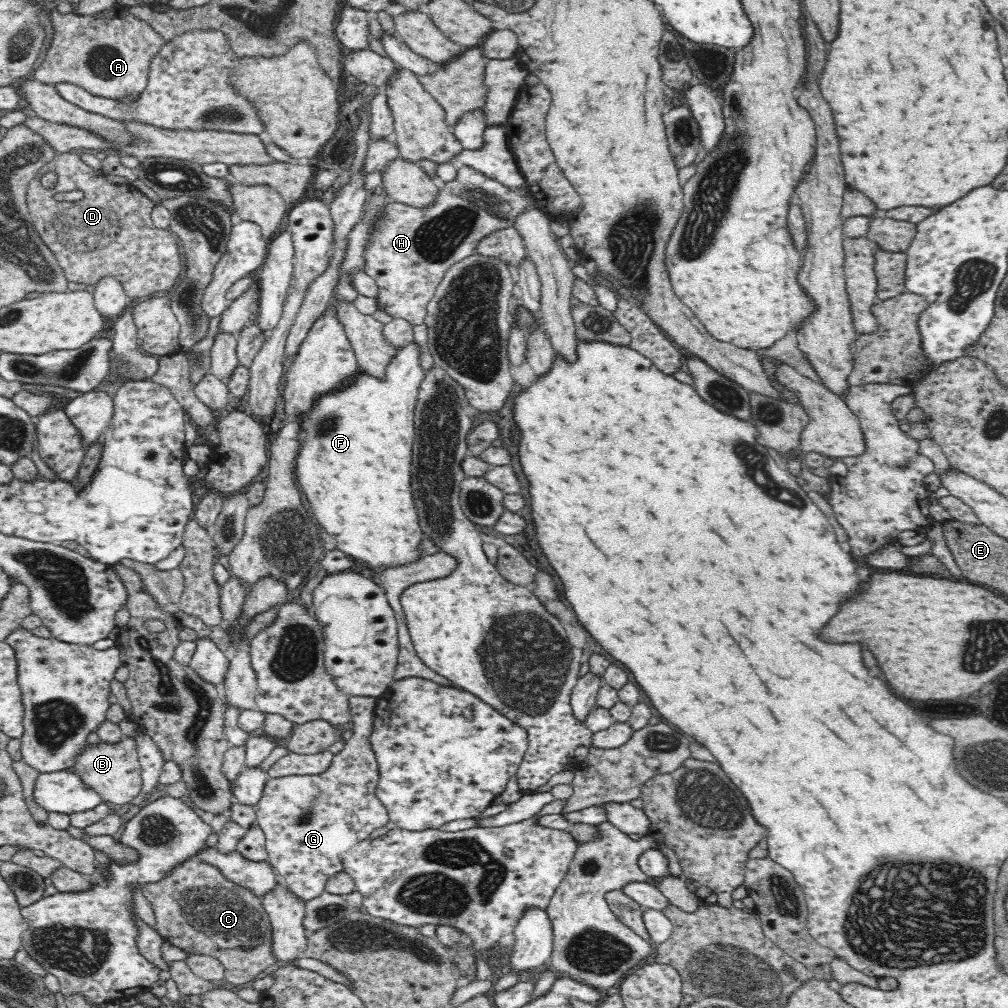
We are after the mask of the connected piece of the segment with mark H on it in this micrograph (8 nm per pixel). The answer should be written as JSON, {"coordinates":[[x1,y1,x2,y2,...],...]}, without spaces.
{"coordinates":[[466,165,457,170,456,178,454,178,454,180,450,180,445,183,445,187,440,190,440,194,436,192,436,198,434,198,428,206,418,208,417,206,412,206,411,204,402,204,401,202,388,200,386,204,384,204,384,213,381,213,377,217,377,220,373,223,371,228,370,238,368,238,366,248,364,248,364,266,362,266,363,271,368,274,368,276,374,278,374,281,376,281,376,284,378,285,379,290,377,292,377,308,386,312,393,319,404,319,408,321,408,323,410,323,413,327,421,325,427,315,428,303,435,295,435,290,440,284,444,276,444,272,446,272,452,264,460,262,463,258,474,254,476,246,478,246,480,240,482,240,484,236,488,236,488,234,492,234,492,232,495,232,495,230,500,230,500,228,514,227,516,218,523,212,522,210,524,210,528,204,530,204,530,201,528,201,528,199,524,199,522,195,518,195,516,190,504,186,497,180,489,179,485,174,475,171,473,168]]}

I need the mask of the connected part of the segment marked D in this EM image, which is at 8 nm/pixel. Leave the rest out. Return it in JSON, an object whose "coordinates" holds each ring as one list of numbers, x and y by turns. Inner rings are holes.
{"coordinates":[[78,151,58,153,56,158,36,173,27,187,30,220,35,222,39,235,56,255,68,281,96,286,100,279,112,276,122,283,129,302,138,302,160,294,168,295,176,286,182,272,176,238,169,229,157,228,153,224,151,213,155,207,154,201,135,187,110,183,106,176,84,164],[48,172,56,174,53,188,44,188,42,184,42,176]]}

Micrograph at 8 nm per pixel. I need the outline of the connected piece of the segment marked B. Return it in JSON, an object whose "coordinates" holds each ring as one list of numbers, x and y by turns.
{"coordinates":[[126,736,114,744,99,740,97,744,86,742,86,746,76,754,74,764,70,768,80,780,93,788,104,802,113,802,129,806,142,790,141,764,137,753,137,744,134,736]]}

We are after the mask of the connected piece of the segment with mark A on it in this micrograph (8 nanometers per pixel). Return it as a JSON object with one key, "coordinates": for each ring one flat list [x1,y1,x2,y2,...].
{"coordinates":[[116,4,95,15,60,13,55,6,47,14,53,36,44,60,34,70,36,81,74,84,93,96,108,99,140,94,147,88,152,59,165,42,148,23,131,15,126,6]]}

